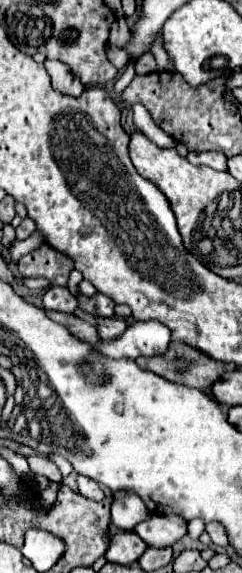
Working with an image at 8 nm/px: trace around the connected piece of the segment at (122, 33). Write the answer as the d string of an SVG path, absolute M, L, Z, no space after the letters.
M125 17L116 18L110 28L108 43L112 46L122 48L129 40L131 32Z

